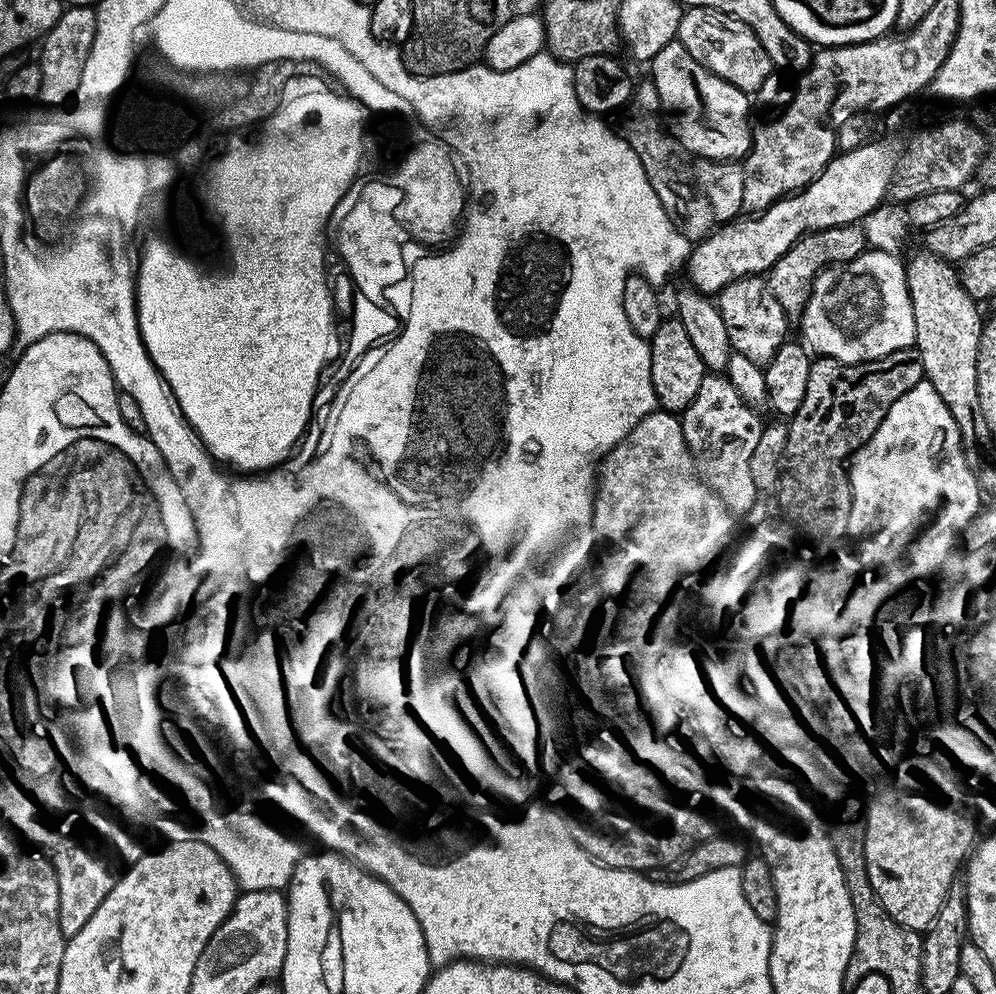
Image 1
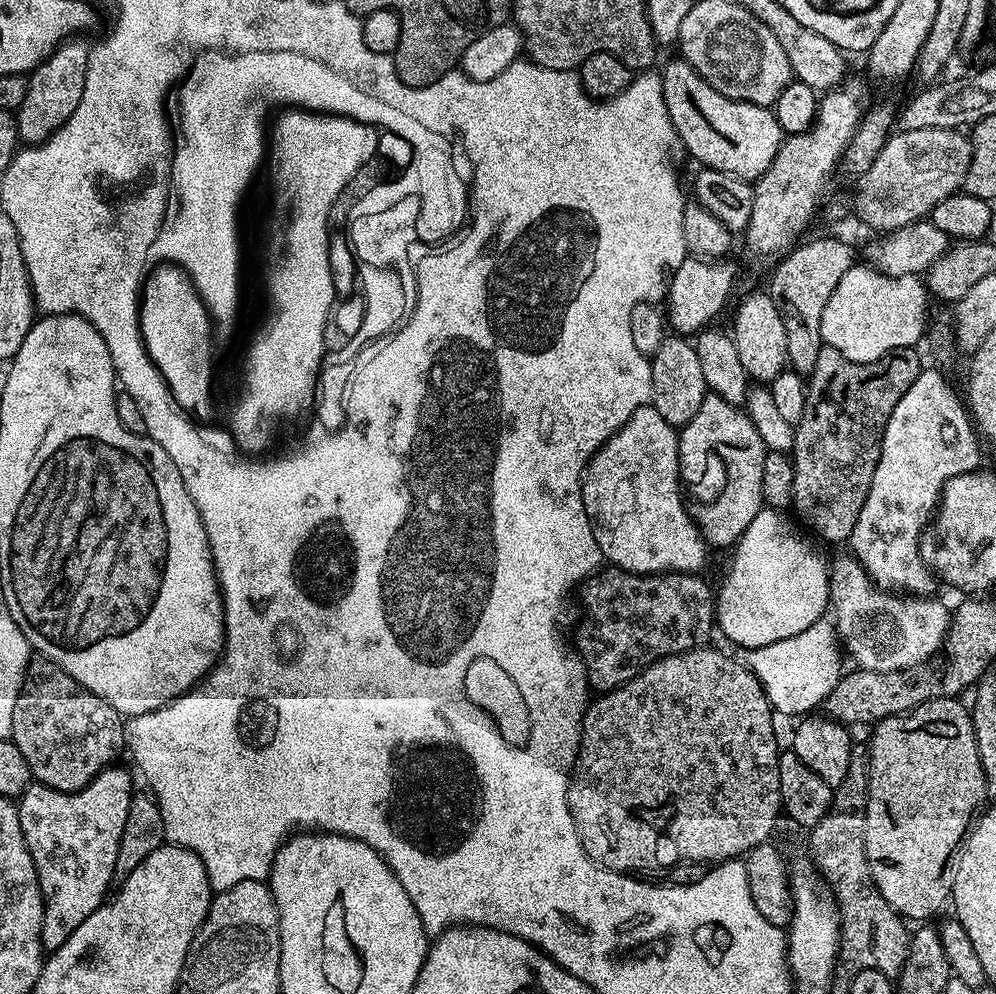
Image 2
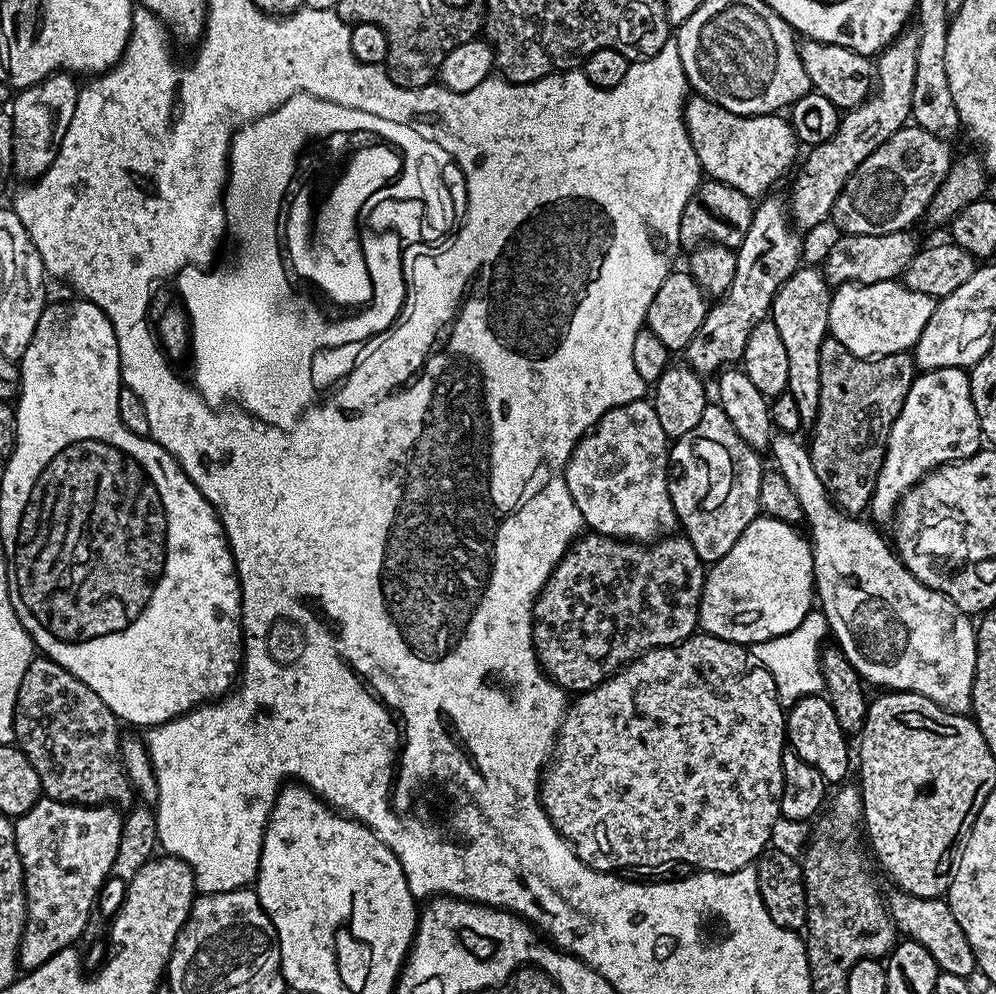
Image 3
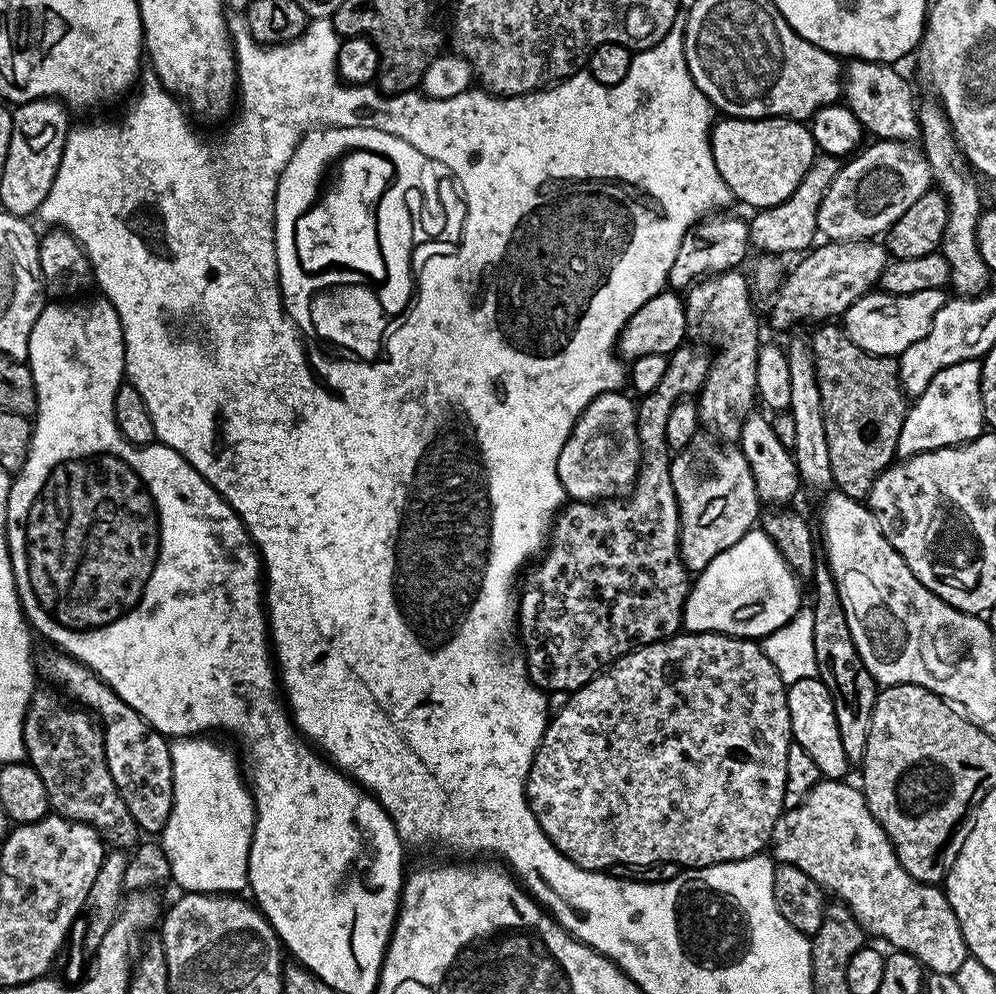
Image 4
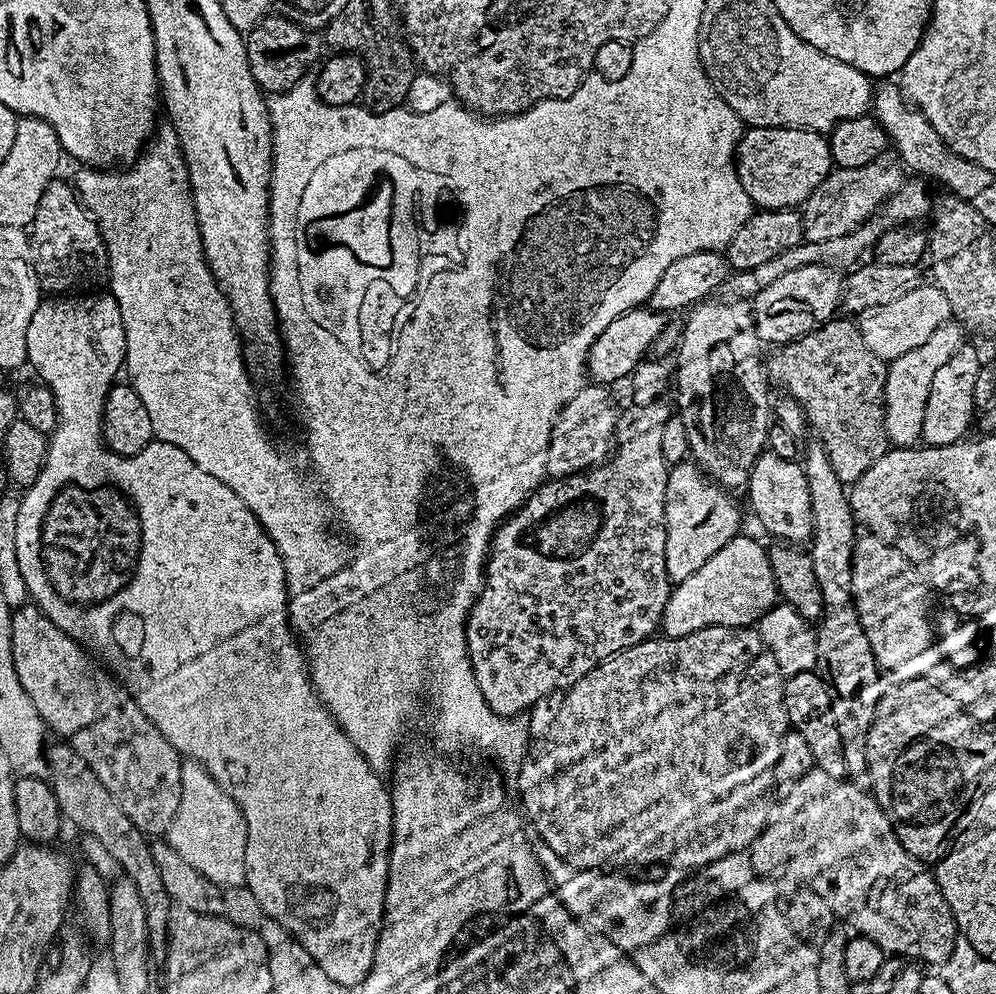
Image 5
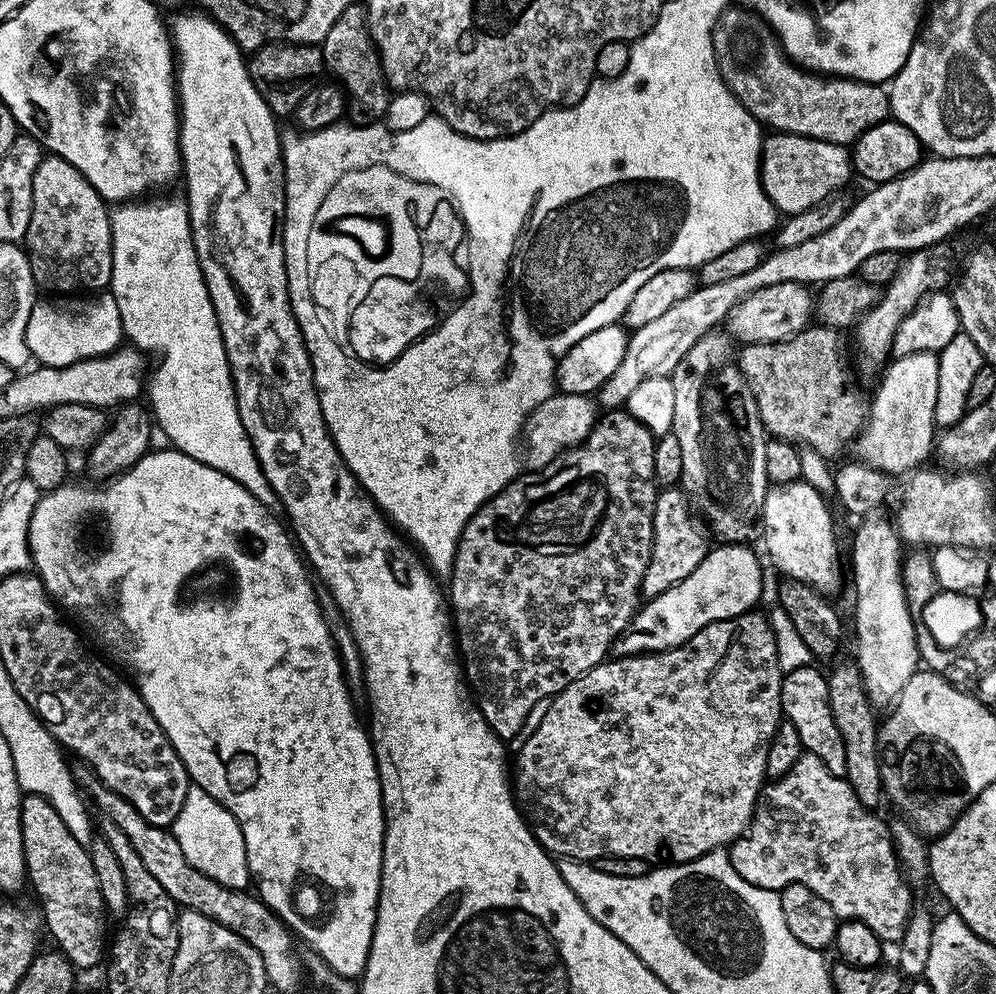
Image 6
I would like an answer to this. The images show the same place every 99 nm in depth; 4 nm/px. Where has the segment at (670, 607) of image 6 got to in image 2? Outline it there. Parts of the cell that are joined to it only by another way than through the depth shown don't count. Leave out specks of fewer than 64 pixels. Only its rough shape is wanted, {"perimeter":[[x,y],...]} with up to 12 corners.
{"perimeter":[[783,511],[736,541],[714,620],[744,650],[802,634],[829,565]]}

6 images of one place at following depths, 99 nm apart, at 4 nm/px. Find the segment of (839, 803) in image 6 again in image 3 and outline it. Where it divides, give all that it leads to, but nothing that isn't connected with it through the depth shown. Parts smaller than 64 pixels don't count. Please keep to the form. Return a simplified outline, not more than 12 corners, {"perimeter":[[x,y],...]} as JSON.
{"perimeter":[[899,890],[890,915],[940,972],[965,978],[976,959],[947,899]]}

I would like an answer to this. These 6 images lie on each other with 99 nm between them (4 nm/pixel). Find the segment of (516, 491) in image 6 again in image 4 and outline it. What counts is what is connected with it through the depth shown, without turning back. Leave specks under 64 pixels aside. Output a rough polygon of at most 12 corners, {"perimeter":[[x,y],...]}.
{"perimeter":[[712,356],[639,401],[624,498],[568,502],[523,577],[545,693],[677,635],[690,587],[666,442]]}

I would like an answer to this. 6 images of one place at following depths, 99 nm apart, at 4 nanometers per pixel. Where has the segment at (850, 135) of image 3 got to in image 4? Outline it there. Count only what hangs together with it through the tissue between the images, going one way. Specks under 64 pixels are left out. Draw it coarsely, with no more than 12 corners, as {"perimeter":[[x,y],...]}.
{"perimeter":[[817,155],[793,196],[751,217],[764,254],[804,254],[841,161]]}

